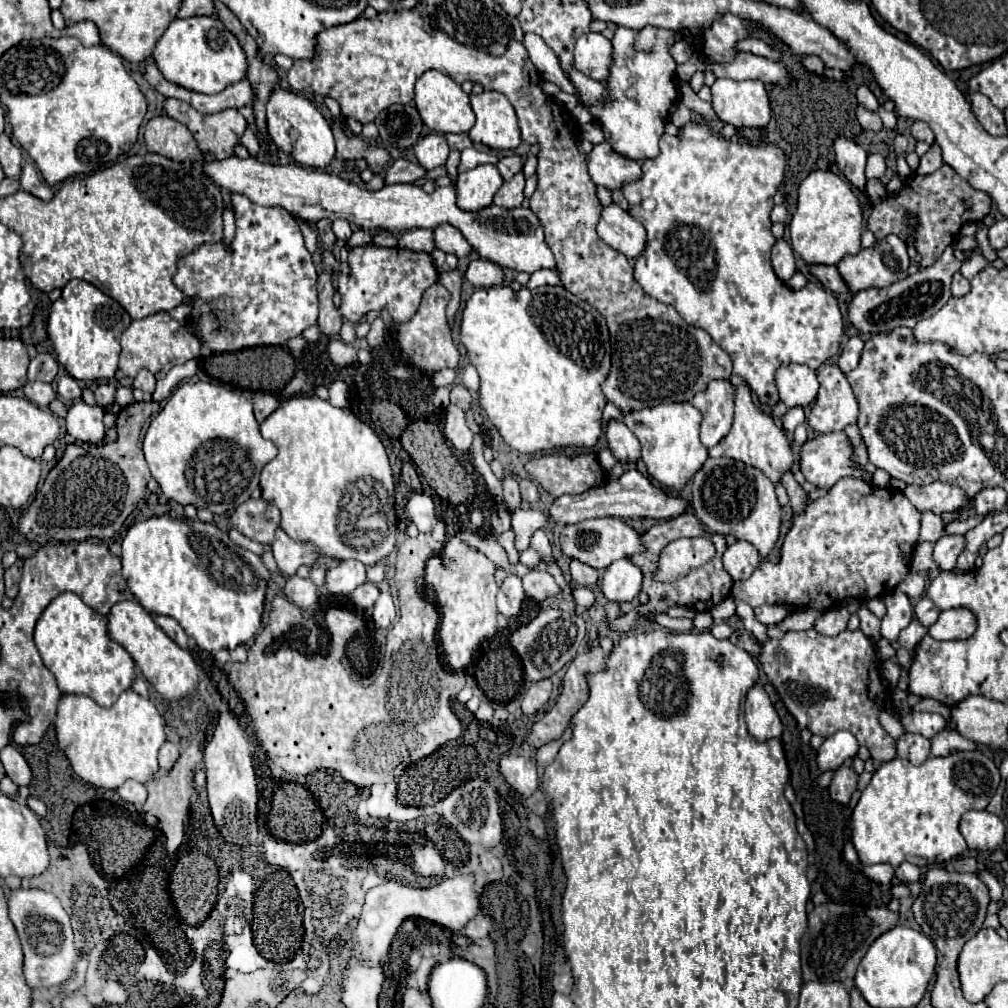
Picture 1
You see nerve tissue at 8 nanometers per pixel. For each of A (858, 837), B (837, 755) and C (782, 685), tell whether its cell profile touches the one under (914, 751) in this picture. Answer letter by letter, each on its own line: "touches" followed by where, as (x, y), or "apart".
A: touches (911, 762)
B: apart
C: touches (895, 749)

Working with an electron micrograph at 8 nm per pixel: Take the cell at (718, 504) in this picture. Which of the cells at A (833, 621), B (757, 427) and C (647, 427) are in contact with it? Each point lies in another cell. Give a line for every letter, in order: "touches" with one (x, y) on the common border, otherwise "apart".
A: apart
B: touches (745, 464)
C: touches (698, 470)

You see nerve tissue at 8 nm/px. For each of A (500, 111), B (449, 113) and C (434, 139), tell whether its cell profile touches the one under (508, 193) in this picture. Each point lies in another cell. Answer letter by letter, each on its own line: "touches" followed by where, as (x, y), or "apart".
A: apart
B: apart
C: apart

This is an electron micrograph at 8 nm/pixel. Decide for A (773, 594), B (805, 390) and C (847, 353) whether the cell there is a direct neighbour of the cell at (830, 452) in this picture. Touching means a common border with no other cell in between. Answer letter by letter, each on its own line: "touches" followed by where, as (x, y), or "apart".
A: touches (851, 477)
B: apart
C: apart

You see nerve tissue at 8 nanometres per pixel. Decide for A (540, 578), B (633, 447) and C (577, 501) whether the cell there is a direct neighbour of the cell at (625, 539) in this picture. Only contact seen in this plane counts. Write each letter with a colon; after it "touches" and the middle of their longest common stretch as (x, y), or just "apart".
A: apart
B: apart
C: touches (594, 518)

